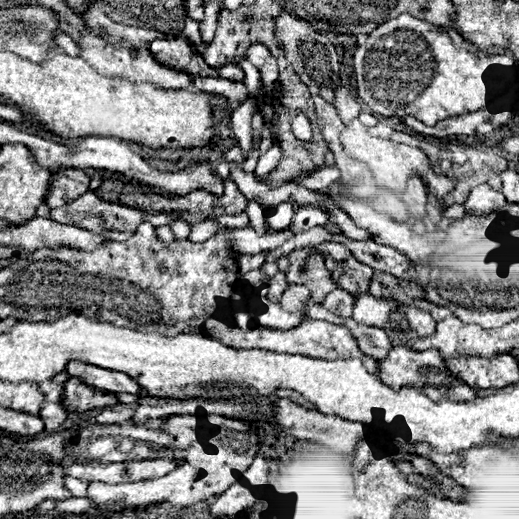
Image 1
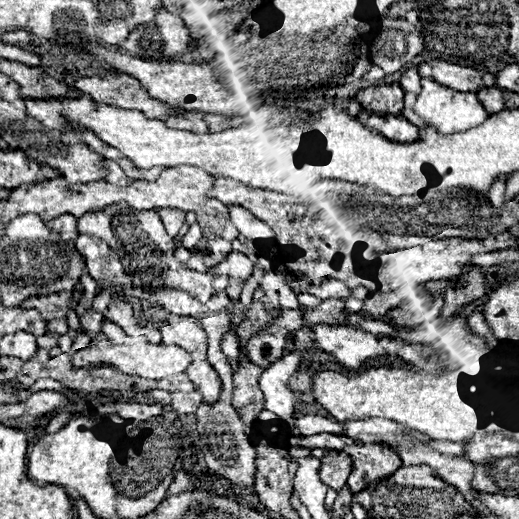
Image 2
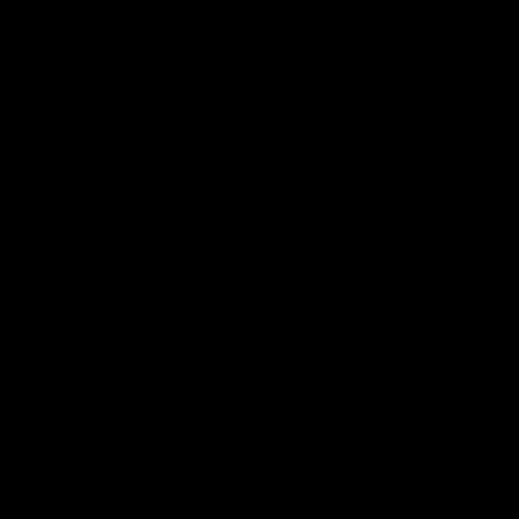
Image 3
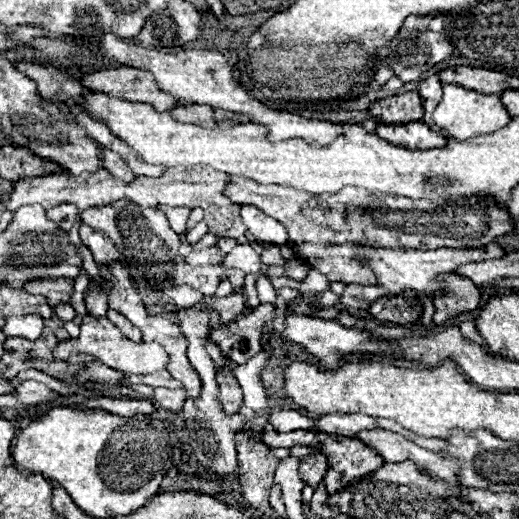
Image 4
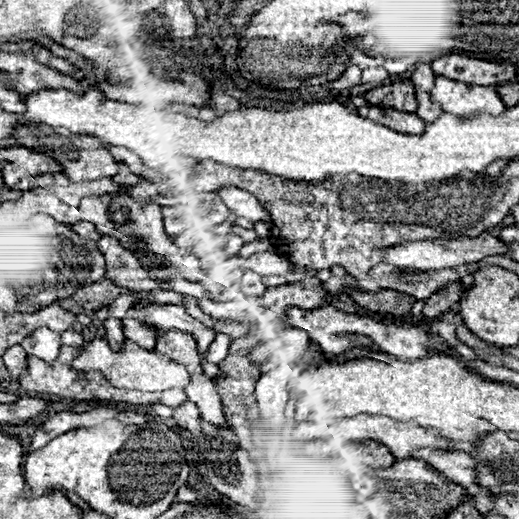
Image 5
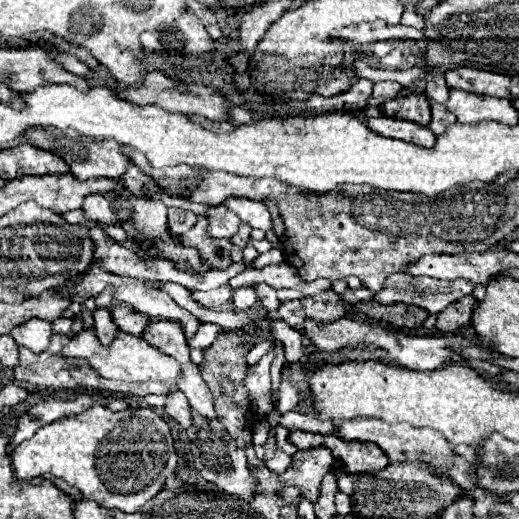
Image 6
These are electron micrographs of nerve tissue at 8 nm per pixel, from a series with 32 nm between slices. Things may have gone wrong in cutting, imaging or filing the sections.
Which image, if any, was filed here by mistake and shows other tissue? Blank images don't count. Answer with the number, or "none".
none

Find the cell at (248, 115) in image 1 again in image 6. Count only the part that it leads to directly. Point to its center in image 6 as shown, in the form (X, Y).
(289, 396)

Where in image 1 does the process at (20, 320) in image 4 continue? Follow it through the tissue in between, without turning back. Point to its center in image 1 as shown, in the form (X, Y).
(483, 198)

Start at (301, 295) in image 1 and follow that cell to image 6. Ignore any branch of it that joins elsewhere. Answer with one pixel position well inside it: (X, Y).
(223, 224)

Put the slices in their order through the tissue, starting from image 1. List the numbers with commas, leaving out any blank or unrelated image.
1, 6, 5, 2, 4

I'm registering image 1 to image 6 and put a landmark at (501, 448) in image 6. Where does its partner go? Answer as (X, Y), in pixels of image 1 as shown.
(37, 50)

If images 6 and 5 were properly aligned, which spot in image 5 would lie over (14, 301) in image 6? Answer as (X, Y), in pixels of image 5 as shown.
(26, 313)

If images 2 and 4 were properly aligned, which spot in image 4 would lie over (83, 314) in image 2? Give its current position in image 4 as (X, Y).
(89, 300)

